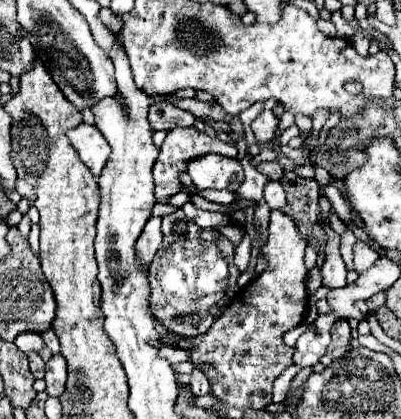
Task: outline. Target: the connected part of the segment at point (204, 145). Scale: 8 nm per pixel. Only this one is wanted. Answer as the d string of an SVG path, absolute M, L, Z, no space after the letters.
M188 127L188 129L172 129L162 147L160 147L160 157L154 165L154 181L156 181L156 199L158 203L168 203L172 195L180 193L184 189L182 181L180 181L180 175L186 173L186 165L192 161L192 159L198 159L202 155L208 155L208 153L216 153L216 155L222 155L222 157L236 157L238 155L238 147L236 145L228 145L220 139L214 139L214 137L208 137L204 133L200 133L198 129L194 127Z

